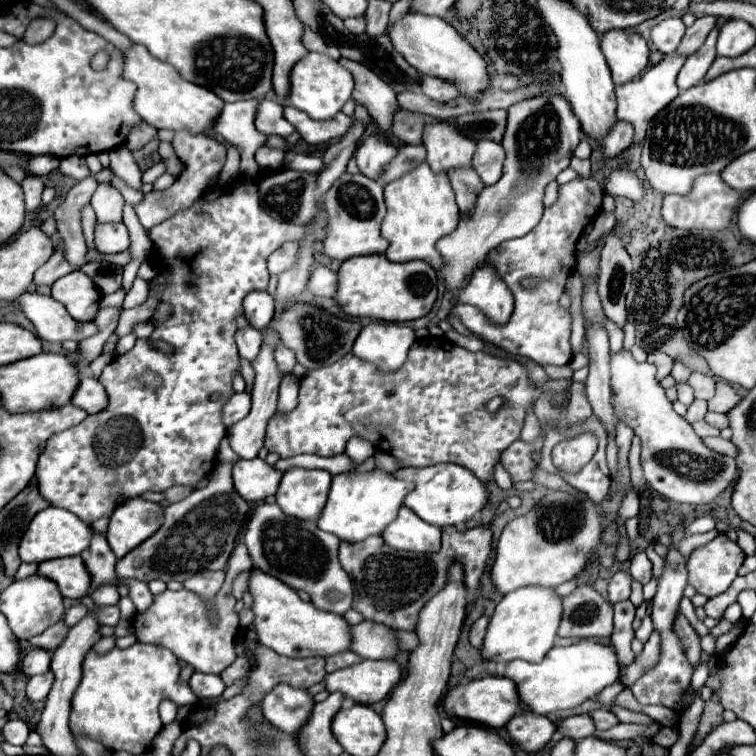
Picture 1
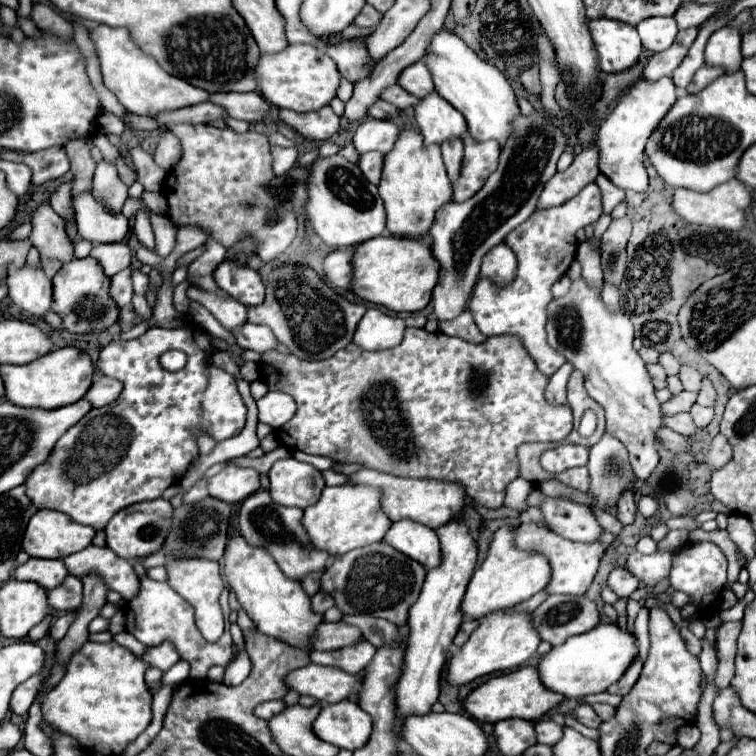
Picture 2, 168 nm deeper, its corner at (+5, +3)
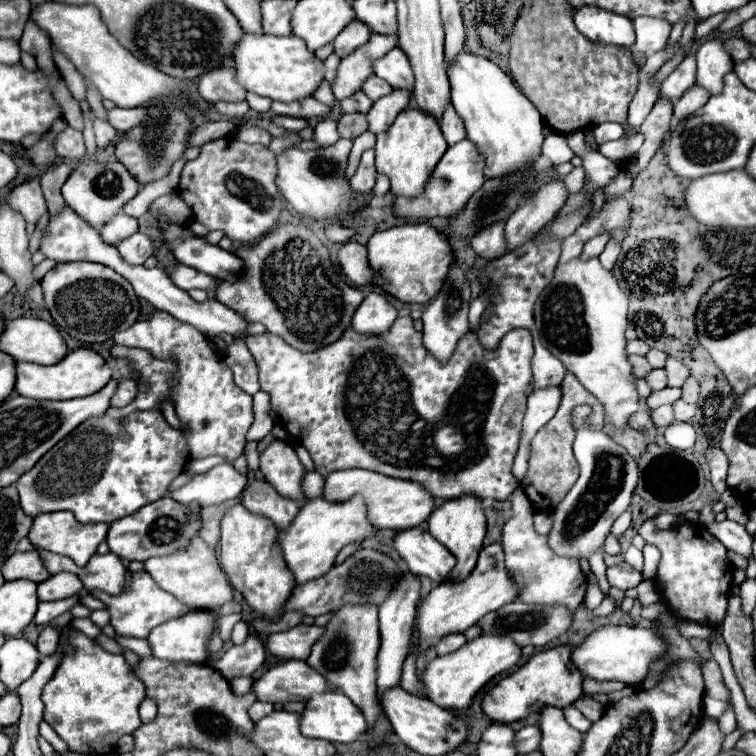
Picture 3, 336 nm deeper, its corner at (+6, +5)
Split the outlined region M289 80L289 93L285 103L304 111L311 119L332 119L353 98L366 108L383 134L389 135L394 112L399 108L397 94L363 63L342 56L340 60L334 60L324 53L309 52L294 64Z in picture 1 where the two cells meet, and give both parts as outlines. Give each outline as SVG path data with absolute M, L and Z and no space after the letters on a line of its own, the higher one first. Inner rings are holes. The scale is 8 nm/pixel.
M309 52L290 71L289 93L285 103L304 111L311 119L328 120L335 117L351 98L354 78L348 69L324 53Z
M340 56L340 65L354 78L352 98L366 108L373 122L389 135L394 112L399 108L397 94L366 65Z

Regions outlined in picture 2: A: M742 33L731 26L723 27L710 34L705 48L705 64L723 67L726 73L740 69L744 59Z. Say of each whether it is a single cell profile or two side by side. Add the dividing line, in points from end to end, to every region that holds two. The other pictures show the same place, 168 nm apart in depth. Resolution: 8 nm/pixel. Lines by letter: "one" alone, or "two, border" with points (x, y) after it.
A: one

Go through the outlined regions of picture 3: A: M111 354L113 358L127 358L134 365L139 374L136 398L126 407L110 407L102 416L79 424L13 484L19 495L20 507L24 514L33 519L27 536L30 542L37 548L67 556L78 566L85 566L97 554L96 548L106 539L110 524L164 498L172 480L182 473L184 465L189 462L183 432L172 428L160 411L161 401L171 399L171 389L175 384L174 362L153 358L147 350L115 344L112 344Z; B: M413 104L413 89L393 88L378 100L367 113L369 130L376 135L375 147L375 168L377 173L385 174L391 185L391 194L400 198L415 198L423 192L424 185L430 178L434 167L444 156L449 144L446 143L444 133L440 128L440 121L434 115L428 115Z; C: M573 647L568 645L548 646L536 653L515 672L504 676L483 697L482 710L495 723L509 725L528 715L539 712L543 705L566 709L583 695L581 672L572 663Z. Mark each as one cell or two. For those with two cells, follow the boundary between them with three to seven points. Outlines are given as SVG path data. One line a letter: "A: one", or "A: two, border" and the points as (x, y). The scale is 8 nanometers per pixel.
A: two, border (33, 519), (42, 512), (69, 510), (83, 523), (105, 521), (109, 525)
B: two, border (412, 105), (404, 107), (388, 126), (377, 135)
C: one

